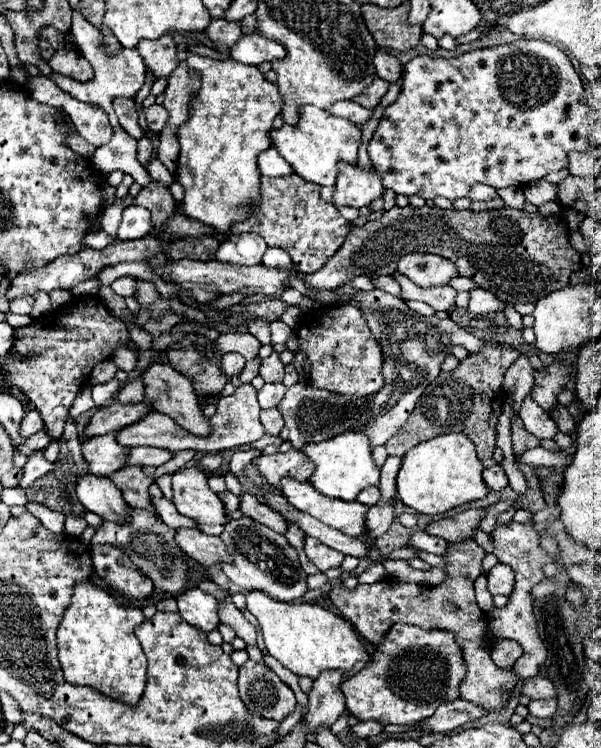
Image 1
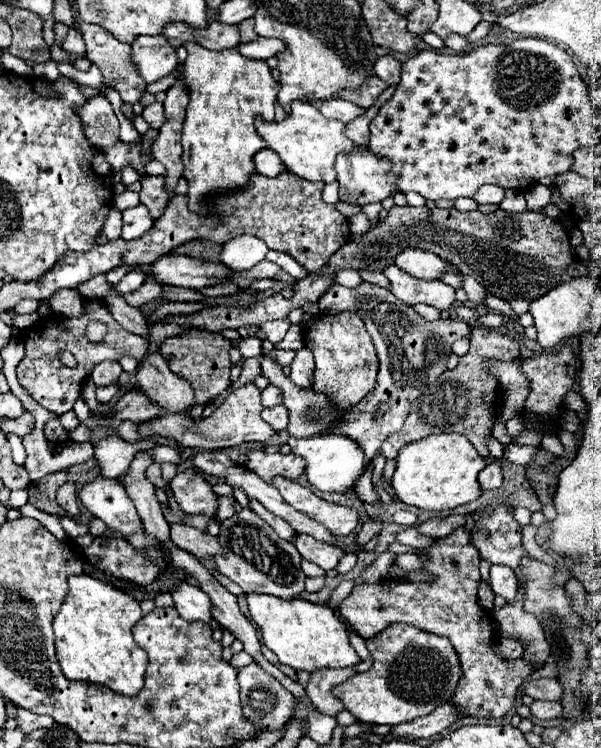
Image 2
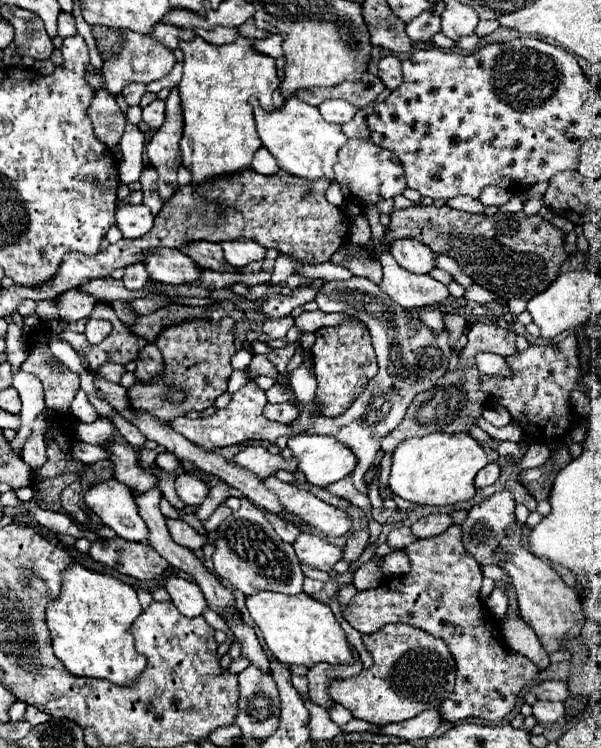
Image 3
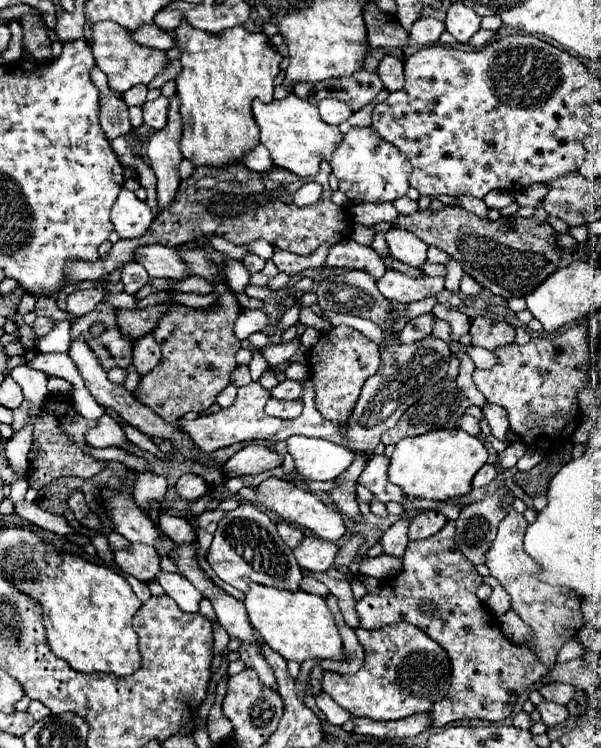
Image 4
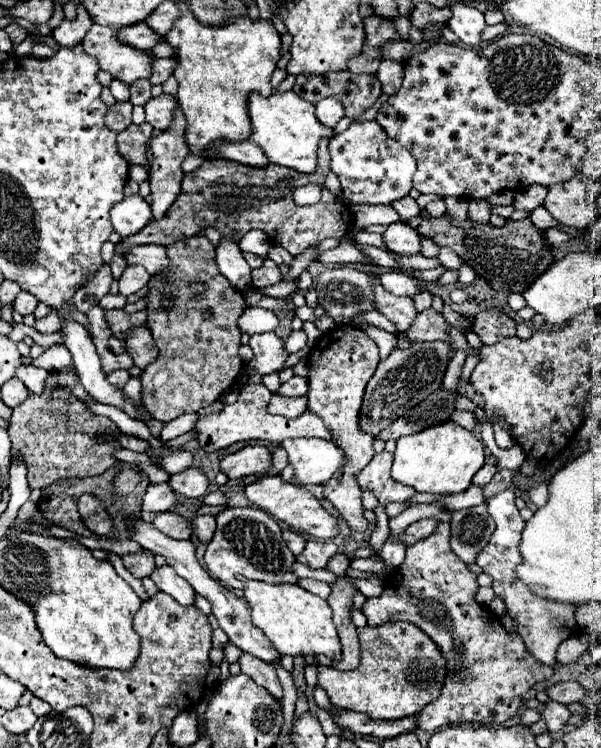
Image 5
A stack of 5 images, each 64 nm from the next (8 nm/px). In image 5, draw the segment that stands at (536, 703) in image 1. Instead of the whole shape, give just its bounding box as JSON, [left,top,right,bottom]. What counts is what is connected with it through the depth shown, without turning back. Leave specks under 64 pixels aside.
[542,702,570,732]

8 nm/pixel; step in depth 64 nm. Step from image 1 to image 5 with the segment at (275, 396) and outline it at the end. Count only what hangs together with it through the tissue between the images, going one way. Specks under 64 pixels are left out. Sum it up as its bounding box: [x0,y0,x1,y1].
[278,376,308,396]

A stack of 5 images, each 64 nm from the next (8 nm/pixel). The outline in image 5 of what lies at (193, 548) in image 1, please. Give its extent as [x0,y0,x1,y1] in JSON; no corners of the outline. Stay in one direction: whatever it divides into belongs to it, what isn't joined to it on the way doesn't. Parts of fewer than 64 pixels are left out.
[152,512,192,540]

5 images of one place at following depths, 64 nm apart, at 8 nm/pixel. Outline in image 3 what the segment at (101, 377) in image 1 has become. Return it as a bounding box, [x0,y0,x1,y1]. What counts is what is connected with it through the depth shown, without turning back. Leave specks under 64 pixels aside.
[97,362,126,382]

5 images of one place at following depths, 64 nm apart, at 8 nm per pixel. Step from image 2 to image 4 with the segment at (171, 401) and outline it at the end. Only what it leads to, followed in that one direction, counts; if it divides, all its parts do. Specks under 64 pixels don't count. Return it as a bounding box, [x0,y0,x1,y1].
[132,334,162,376]

